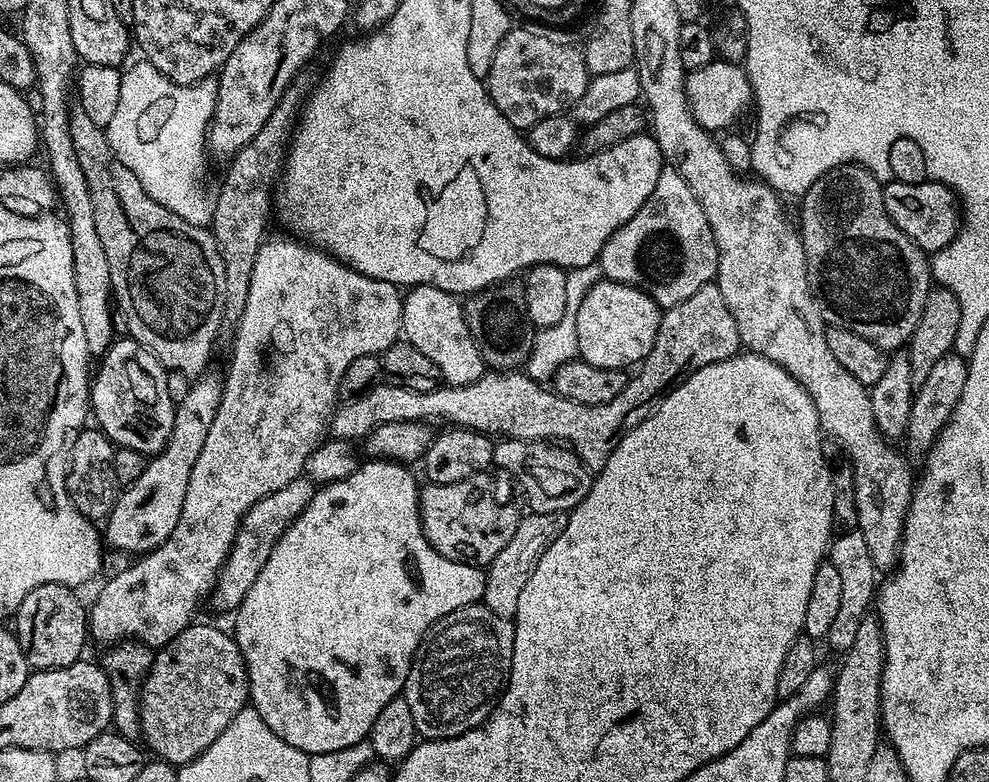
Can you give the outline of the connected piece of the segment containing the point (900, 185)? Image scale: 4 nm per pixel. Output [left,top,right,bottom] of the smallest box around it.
[884,179,960,254]

